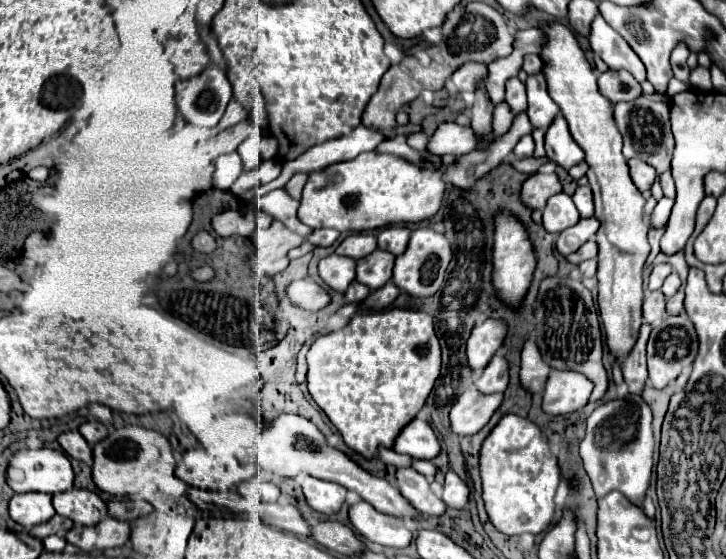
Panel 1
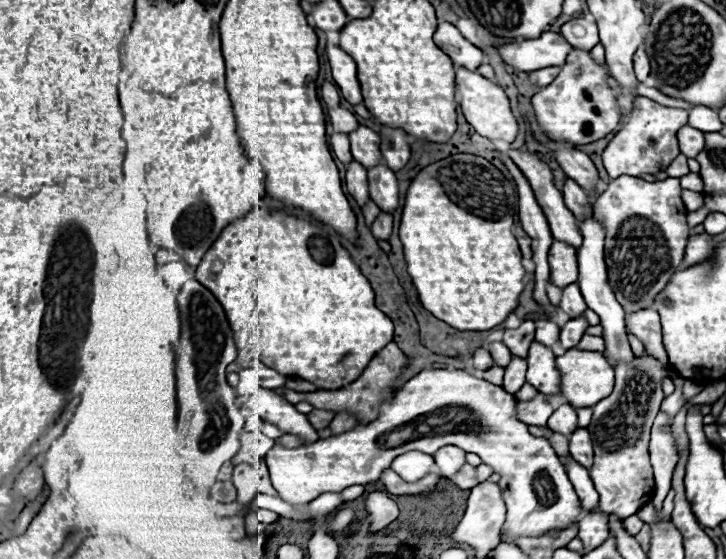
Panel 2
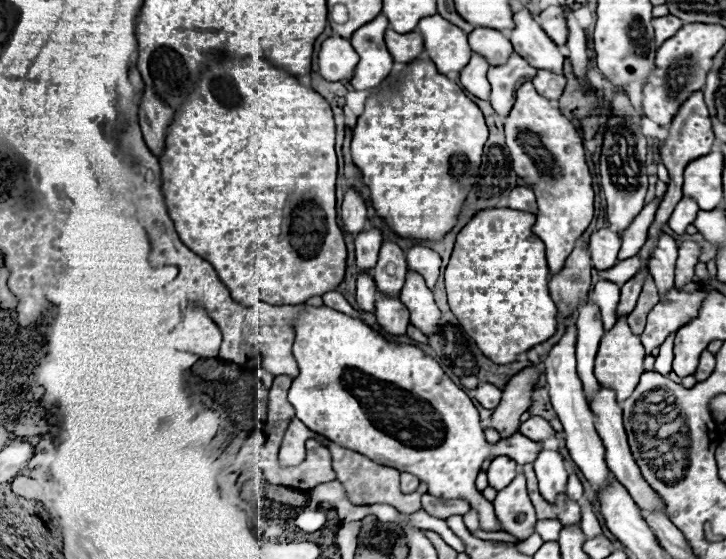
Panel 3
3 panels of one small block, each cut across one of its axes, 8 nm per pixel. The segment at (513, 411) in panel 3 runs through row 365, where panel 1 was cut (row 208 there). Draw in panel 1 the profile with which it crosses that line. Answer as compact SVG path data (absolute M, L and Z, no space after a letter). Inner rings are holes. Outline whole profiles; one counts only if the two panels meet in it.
M536 172L522 186L522 202L532 210L542 210L546 206L546 200L558 192L562 192L562 184L554 172Z

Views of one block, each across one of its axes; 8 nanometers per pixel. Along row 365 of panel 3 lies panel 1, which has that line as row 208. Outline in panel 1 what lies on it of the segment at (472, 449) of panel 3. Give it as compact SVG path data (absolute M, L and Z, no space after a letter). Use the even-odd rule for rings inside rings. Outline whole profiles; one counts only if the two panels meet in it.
M362 152L354 160L332 164L320 172L312 172L306 186L304 196L298 208L298 220L306 226L314 228L334 228L338 232L362 232L372 228L382 228L388 224L404 224L404 222L422 222L432 218L444 194L444 174L440 170L426 170L410 164L404 158L392 154L378 152Z

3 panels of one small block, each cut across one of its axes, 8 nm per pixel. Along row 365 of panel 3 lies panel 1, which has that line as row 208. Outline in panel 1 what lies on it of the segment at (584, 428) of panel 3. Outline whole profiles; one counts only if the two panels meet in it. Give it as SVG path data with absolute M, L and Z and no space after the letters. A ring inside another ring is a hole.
M564 192L550 196L546 208L544 208L544 228L548 232L562 232L576 224L580 220L580 214L572 202L572 198Z

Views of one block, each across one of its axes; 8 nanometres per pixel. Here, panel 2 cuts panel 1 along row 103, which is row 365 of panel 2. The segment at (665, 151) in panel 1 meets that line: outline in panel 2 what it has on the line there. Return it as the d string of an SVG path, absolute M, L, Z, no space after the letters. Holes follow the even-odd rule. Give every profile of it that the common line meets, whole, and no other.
M652 356L634 358L630 364L616 366L614 392L592 406L592 422L588 432L594 444L594 464L590 478L600 494L598 508L620 518L636 514L654 496L654 476L648 460L648 440L652 422L662 404L660 382L670 372L668 366L658 364Z

